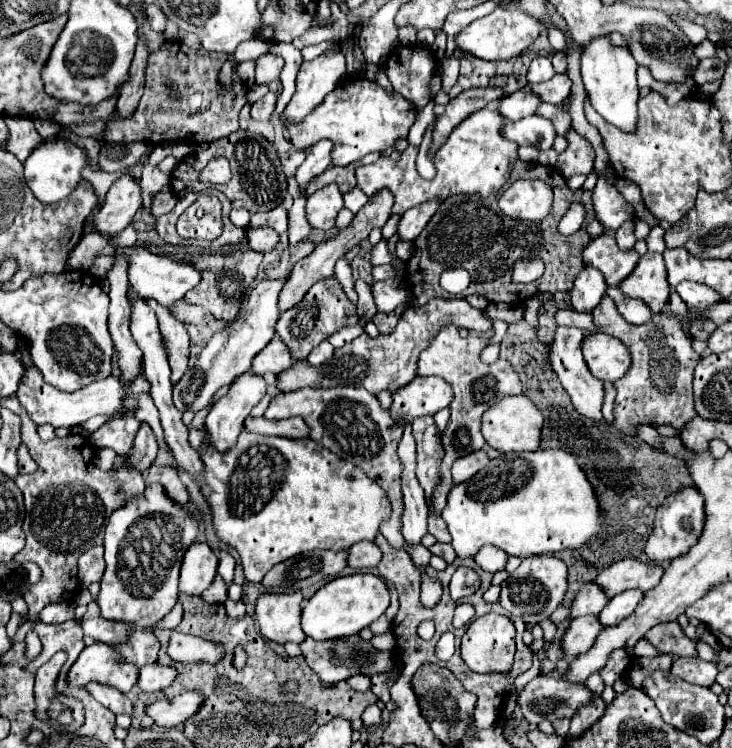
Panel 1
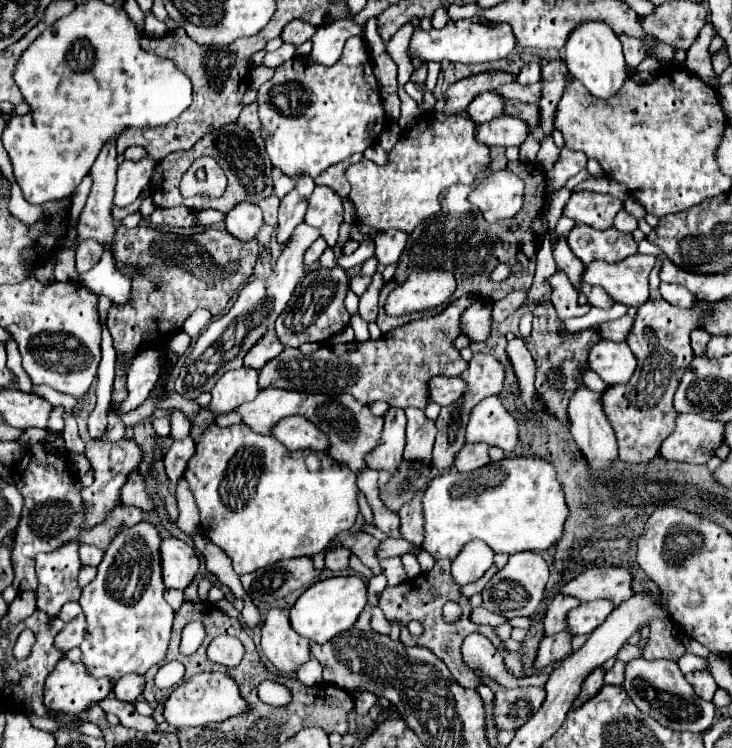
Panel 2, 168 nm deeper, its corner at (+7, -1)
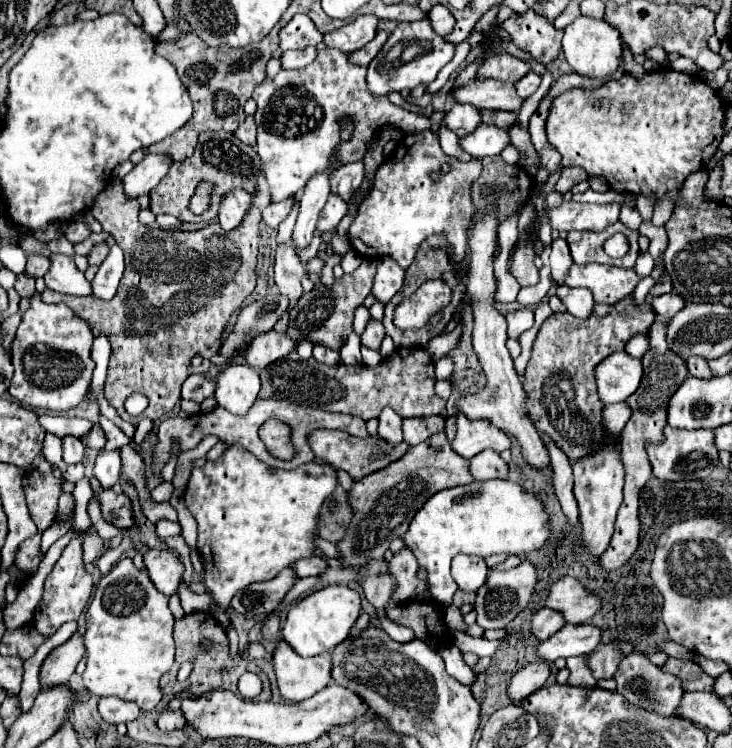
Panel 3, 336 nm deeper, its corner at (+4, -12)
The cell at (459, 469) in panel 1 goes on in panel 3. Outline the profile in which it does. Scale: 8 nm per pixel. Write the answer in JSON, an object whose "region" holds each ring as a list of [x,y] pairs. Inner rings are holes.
{"region":[[[484,450],[478,456],[470,458],[470,474],[474,480],[506,478],[508,476],[508,464],[500,458],[498,452]]]}

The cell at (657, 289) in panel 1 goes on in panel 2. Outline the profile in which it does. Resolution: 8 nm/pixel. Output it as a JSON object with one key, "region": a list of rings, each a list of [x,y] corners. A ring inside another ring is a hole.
{"region":[[[635,253],[619,263],[607,261],[591,261],[585,267],[583,281],[589,285],[603,287],[613,301],[641,307],[649,299],[649,283],[647,277],[655,265],[653,255]]]}

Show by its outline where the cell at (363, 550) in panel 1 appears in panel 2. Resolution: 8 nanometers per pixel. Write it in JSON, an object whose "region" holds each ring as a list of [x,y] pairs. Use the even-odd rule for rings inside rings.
{"region":[[[345,547],[325,549],[325,567],[331,569],[331,571],[347,569],[347,565],[349,565],[349,555],[351,555],[351,551],[345,549]]]}

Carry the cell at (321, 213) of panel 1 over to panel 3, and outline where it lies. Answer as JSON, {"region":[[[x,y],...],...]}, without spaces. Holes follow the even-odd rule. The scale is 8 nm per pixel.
{"region":[[[330,194],[320,212],[320,218],[318,218],[318,232],[336,232],[340,220],[346,216],[346,212],[348,212],[348,204],[344,200],[340,200],[340,196]]]}

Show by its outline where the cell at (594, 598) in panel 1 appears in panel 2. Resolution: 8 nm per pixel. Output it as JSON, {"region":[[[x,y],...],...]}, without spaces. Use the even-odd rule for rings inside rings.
{"region":[[[557,595],[549,607],[547,607],[547,613],[545,613],[545,619],[543,619],[543,625],[545,625],[545,635],[555,635],[559,631],[565,629],[565,617],[567,613],[577,607],[579,601],[575,597],[567,597],[567,595]]]}

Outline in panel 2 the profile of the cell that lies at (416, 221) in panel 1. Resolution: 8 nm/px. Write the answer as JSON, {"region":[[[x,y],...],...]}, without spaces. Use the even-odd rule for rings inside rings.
{"region":[[[381,231],[375,235],[375,257],[381,265],[393,265],[393,263],[399,263],[399,257],[405,249],[405,243],[407,243],[407,233],[403,231]]]}

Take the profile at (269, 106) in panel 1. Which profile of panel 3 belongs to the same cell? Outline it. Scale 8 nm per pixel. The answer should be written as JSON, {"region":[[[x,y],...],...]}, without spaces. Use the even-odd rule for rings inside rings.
{"region":[[[246,116],[244,124],[240,124],[240,128],[234,132],[244,144],[250,144],[250,146],[256,146],[256,122],[254,122],[254,116]]]}

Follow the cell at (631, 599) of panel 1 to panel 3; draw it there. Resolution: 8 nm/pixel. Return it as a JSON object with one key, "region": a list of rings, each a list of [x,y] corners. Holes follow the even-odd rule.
{"region":[[[566,624],[550,640],[540,642],[538,656],[554,662],[556,658],[570,658],[590,654],[602,640],[602,628],[596,624]]]}

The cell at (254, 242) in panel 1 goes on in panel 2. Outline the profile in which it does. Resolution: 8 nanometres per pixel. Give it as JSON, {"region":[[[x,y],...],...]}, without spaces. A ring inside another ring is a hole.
{"region":[[[241,201],[241,205],[235,205],[225,215],[225,229],[243,241],[253,239],[261,225],[263,225],[263,217],[259,205],[253,205],[249,201]]]}

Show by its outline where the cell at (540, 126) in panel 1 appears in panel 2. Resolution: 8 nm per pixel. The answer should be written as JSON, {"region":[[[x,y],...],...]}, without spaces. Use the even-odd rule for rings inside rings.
{"region":[[[501,115],[501,117],[495,117],[493,121],[487,121],[485,125],[479,125],[475,129],[475,137],[487,147],[493,147],[493,145],[519,147],[525,141],[527,131],[529,129],[525,121],[511,115]]]}

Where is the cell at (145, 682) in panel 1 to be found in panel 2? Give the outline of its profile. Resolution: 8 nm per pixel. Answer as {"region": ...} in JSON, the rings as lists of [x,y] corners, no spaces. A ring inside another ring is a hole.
{"region":[[[125,675],[113,683],[113,697],[125,703],[135,703],[137,697],[143,693],[145,679],[141,675]]]}

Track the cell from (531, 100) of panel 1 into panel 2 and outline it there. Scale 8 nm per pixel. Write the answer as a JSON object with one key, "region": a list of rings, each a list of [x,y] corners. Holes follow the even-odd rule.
{"region":[[[481,93],[477,95],[469,105],[467,109],[463,111],[473,123],[485,123],[485,121],[491,121],[493,117],[499,117],[503,115],[503,99],[497,95],[497,93]]]}

